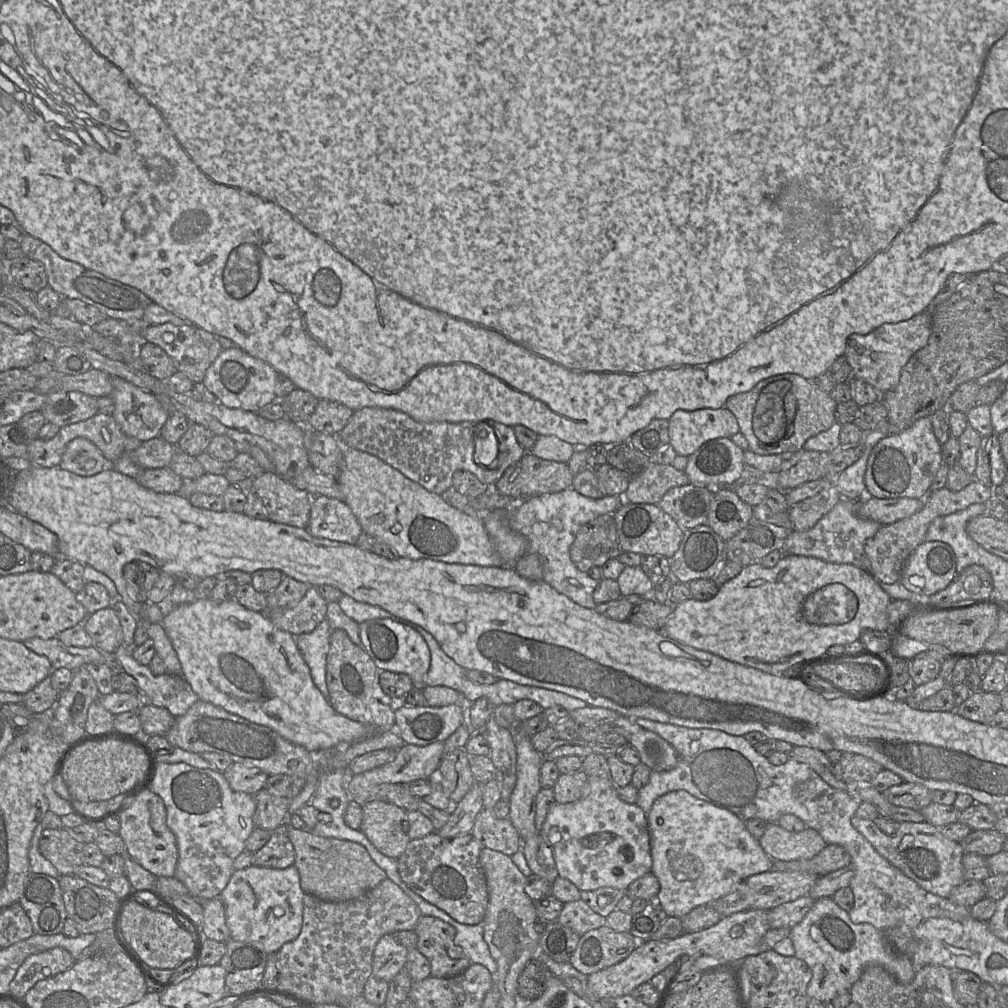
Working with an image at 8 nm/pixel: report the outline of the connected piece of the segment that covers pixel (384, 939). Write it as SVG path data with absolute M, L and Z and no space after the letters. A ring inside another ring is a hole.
M392 934L382 936L377 942L372 961L372 976L390 982L405 967L407 962L408 948L399 944Z

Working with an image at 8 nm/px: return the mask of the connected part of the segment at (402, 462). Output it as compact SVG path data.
M366 407L354 411L348 424L336 437L343 447L355 448L372 454L399 470L407 478L419 483L428 491L440 495L452 486L453 475L457 470L470 471L481 482L487 485L495 485L508 467L517 463L526 452L529 452L518 443L513 428L499 422L491 420L477 424L422 423L415 421L403 412L375 407Z

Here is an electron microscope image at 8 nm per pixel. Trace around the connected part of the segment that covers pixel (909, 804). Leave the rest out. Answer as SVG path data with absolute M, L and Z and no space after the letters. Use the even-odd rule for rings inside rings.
M903 782L887 789L884 795L893 806L910 808L920 812L932 802L932 792L920 784Z

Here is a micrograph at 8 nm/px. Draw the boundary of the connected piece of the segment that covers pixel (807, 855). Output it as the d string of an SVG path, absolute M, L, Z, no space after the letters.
M776 822L767 825L759 842L764 852L775 861L811 859L827 845L812 828L790 832Z

